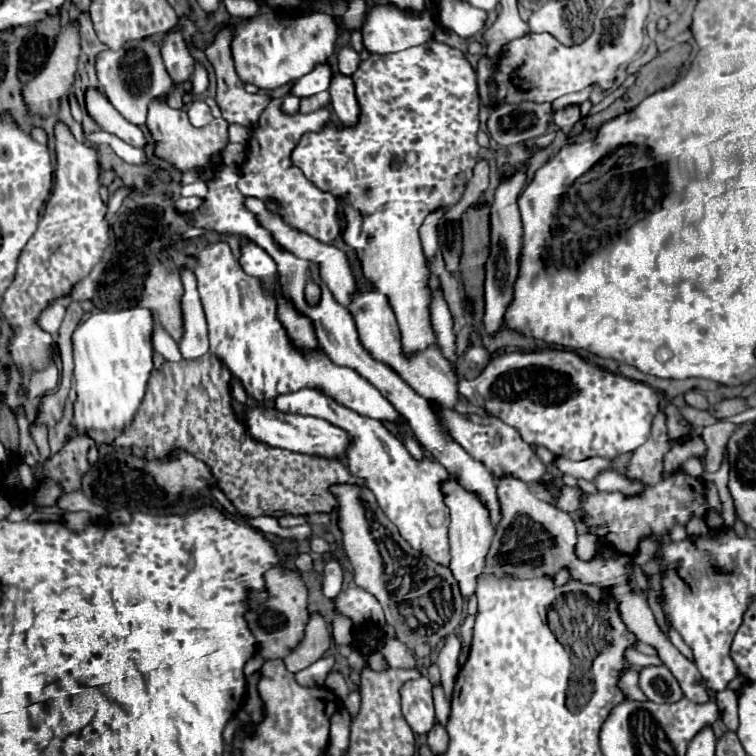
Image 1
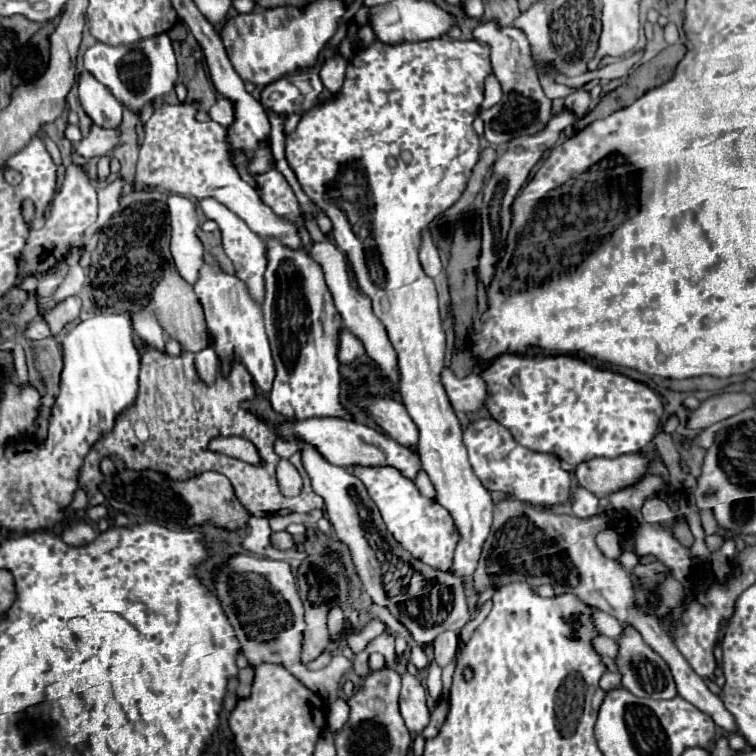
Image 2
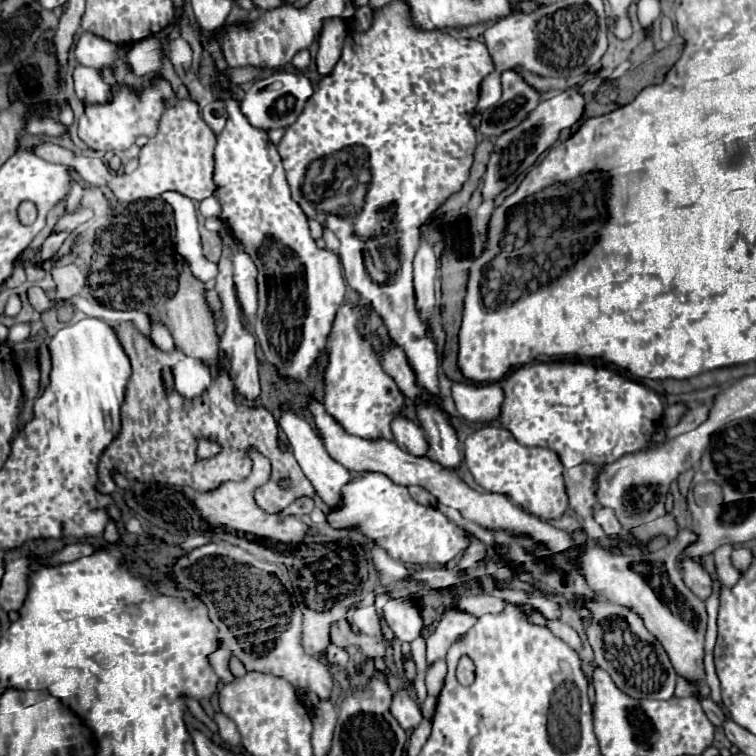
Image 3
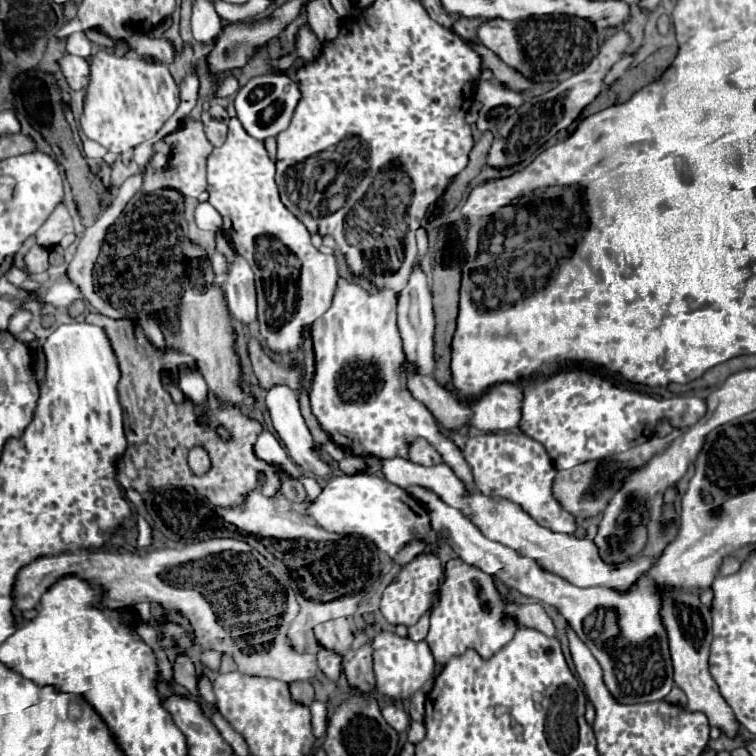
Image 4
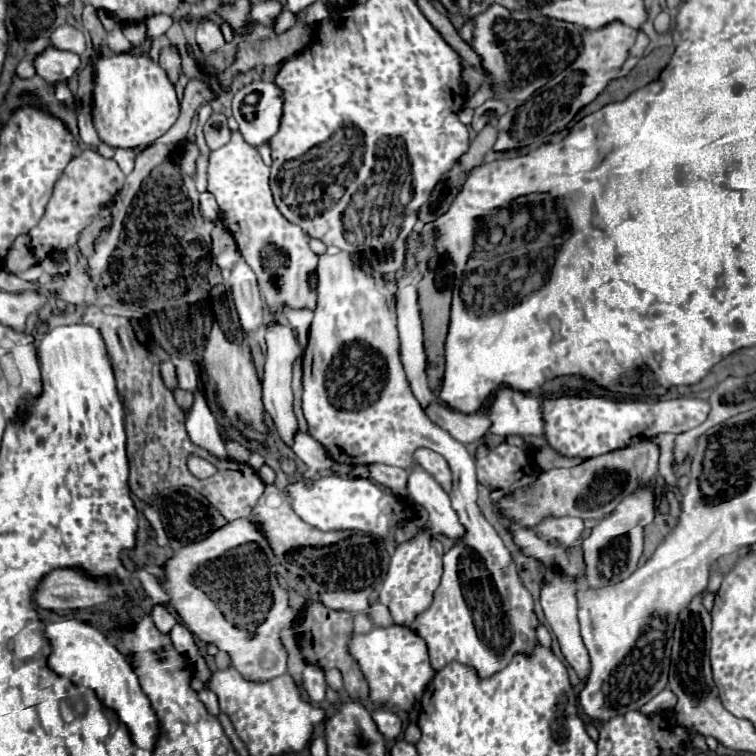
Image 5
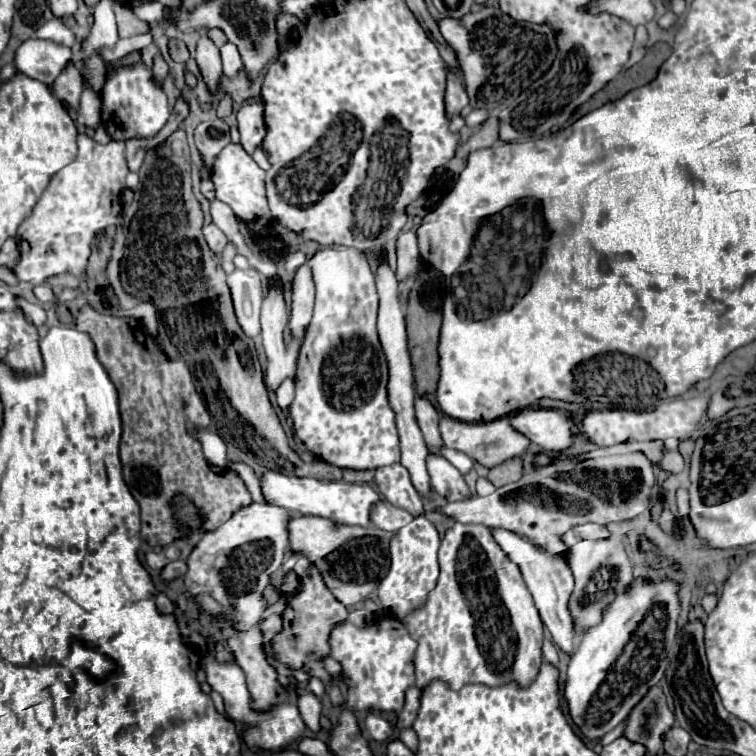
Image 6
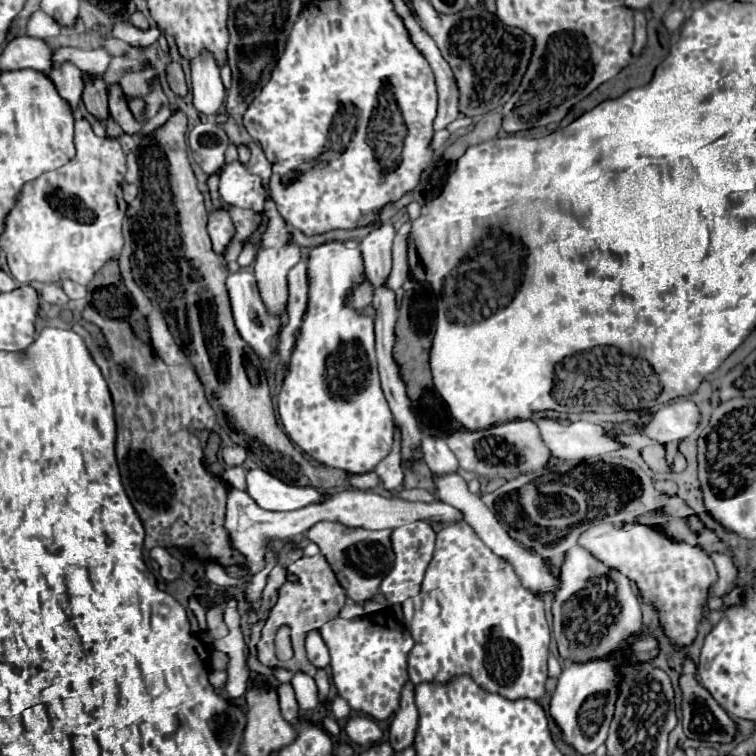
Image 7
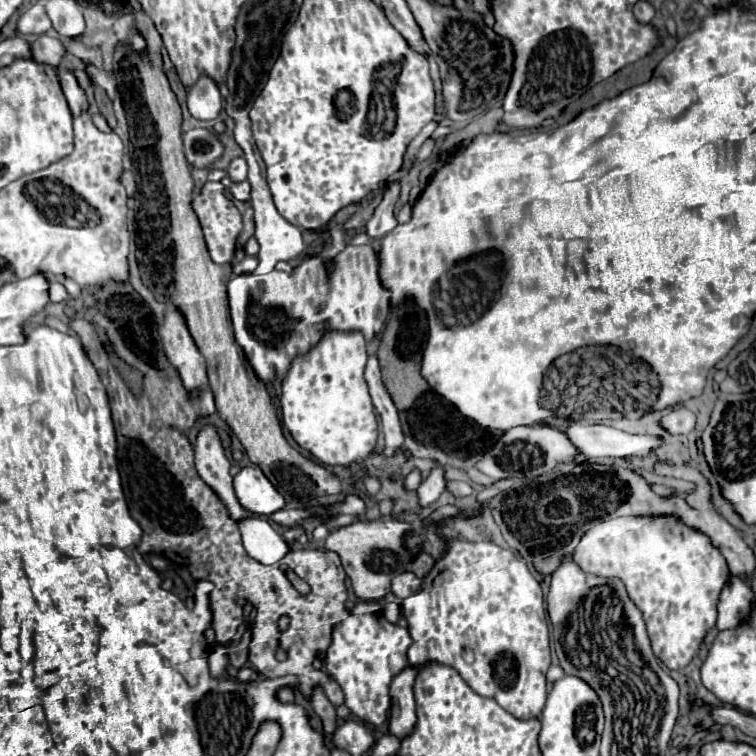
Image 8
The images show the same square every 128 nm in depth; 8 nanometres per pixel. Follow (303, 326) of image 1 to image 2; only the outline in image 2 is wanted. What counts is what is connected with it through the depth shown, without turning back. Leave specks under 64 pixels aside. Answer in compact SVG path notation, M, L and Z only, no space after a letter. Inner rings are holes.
M268 240L266 300L262 304L266 332L276 362L276 380L270 404L286 418L334 416L354 420L340 396L340 370L336 358L338 328L342 324L320 266L304 250L290 250L278 240ZM354 466L354 476L364 482L368 494L376 502L388 530L394 538L418 560L436 568L450 570L452 554L458 542L458 532L446 508L436 504L434 498L426 498L416 488L414 480L408 480L398 468L392 466Z

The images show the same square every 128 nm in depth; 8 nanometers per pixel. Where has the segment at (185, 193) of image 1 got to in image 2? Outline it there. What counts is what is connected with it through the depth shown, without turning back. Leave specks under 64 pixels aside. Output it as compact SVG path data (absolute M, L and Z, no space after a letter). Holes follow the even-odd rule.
M202 198L198 200L202 212L206 214L206 218L218 222L220 230L222 230L222 242L224 242L224 250L228 254L228 258L234 262L236 268L236 276L240 280L246 282L248 292L252 296L252 300L256 302L264 302L264 268L268 266L268 256L266 256L266 246L262 242L262 238L258 234L254 234L244 220L240 220L236 214L232 214L224 204L220 204L218 200L212 198Z

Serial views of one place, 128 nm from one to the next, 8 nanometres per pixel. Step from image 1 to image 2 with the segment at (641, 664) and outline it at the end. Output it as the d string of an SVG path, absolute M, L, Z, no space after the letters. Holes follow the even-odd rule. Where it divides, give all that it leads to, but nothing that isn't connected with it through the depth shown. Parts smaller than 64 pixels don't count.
M602 634L602 636L596 636L592 644L594 644L594 648L596 648L598 654L616 658L616 652L618 652L618 642L616 640L612 640L612 638L608 638L608 636Z

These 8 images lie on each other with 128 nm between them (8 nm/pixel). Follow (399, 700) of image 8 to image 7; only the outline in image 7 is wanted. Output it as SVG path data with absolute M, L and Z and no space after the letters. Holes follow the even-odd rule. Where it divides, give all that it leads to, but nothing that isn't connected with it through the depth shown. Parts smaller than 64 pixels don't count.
M408 682L402 688L400 710L396 712L390 724L390 744L394 752L402 752L412 744L416 728L418 728L418 708L414 702L414 684Z

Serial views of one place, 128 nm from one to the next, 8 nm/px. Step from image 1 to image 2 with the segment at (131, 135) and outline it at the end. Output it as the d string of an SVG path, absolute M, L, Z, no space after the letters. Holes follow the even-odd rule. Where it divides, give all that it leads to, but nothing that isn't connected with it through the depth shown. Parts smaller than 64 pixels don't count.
M90 72L80 74L80 104L92 122L100 128L120 128L122 124L122 104L102 86Z

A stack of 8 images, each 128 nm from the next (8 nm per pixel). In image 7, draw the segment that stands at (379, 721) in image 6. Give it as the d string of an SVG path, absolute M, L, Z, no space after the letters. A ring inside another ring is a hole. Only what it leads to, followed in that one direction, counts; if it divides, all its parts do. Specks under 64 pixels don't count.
M368 716L352 718L346 724L346 732L348 732L352 742L356 742L356 744L360 744L364 748L368 748L368 746L382 740L382 730L380 730L378 722L374 718L368 718Z

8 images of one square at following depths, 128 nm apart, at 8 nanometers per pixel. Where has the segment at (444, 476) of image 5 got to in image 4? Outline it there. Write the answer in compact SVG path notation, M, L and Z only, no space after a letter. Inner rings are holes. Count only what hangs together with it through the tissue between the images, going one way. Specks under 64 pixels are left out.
M416 438L408 444L408 458L422 466L432 466L432 464L442 462L442 456L424 438Z

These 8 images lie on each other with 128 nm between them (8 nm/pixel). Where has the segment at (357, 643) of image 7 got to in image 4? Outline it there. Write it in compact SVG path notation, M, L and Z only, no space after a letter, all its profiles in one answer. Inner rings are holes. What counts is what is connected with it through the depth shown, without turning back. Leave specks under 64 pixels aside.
M378 632L374 642L374 674L378 692L390 698L410 698L422 684L434 674L434 658L426 642L412 642L410 638L400 638L394 632Z

